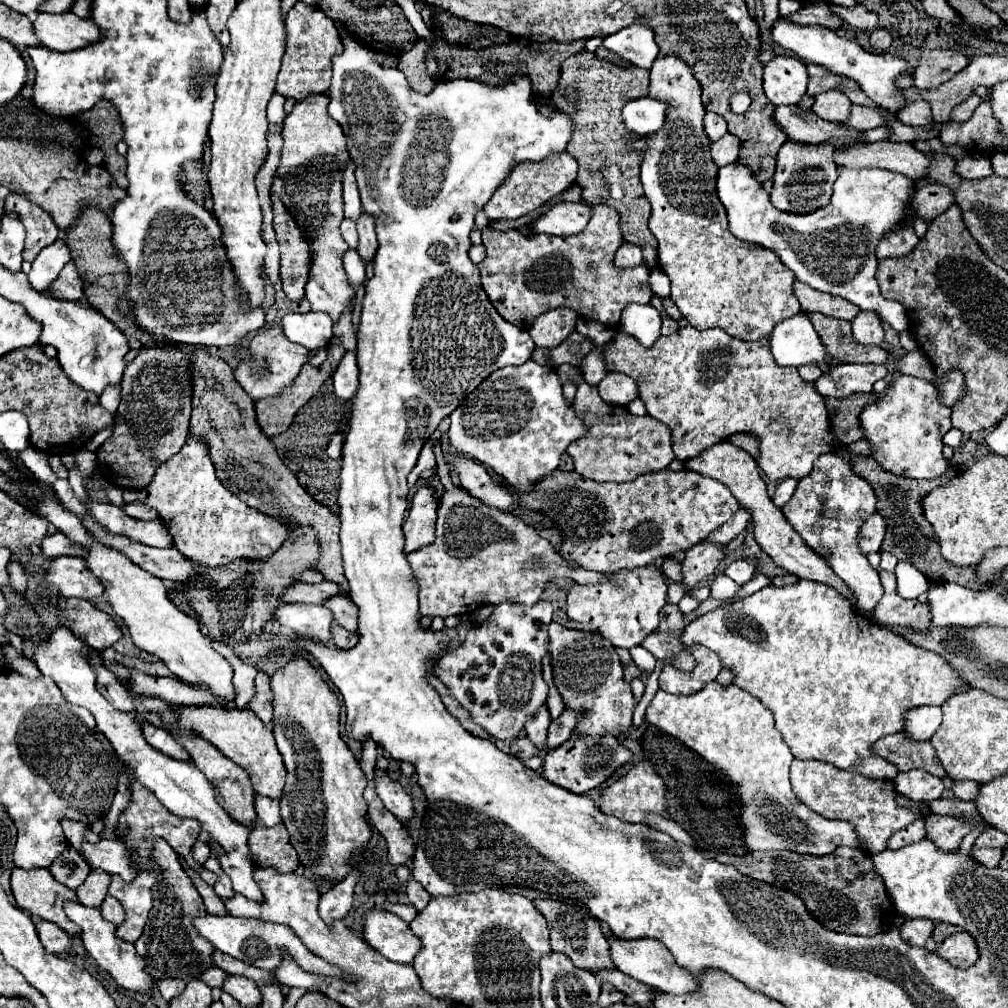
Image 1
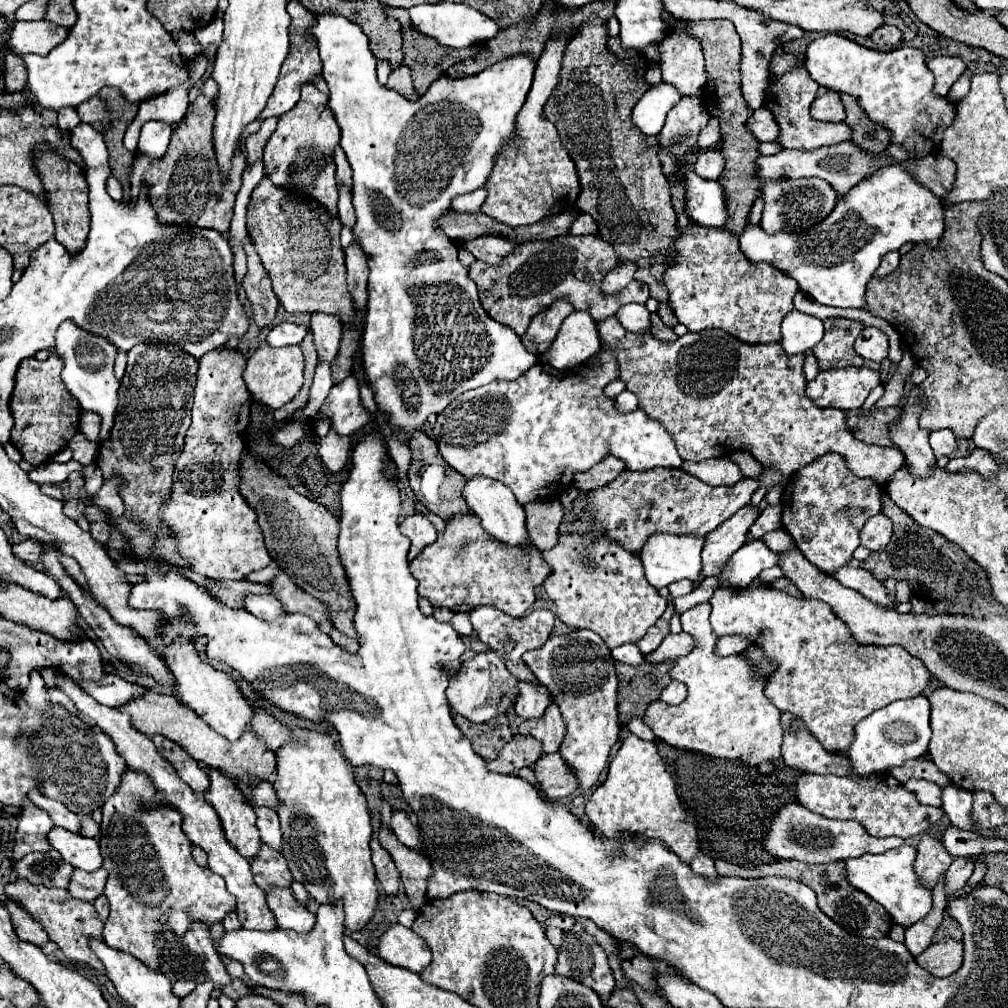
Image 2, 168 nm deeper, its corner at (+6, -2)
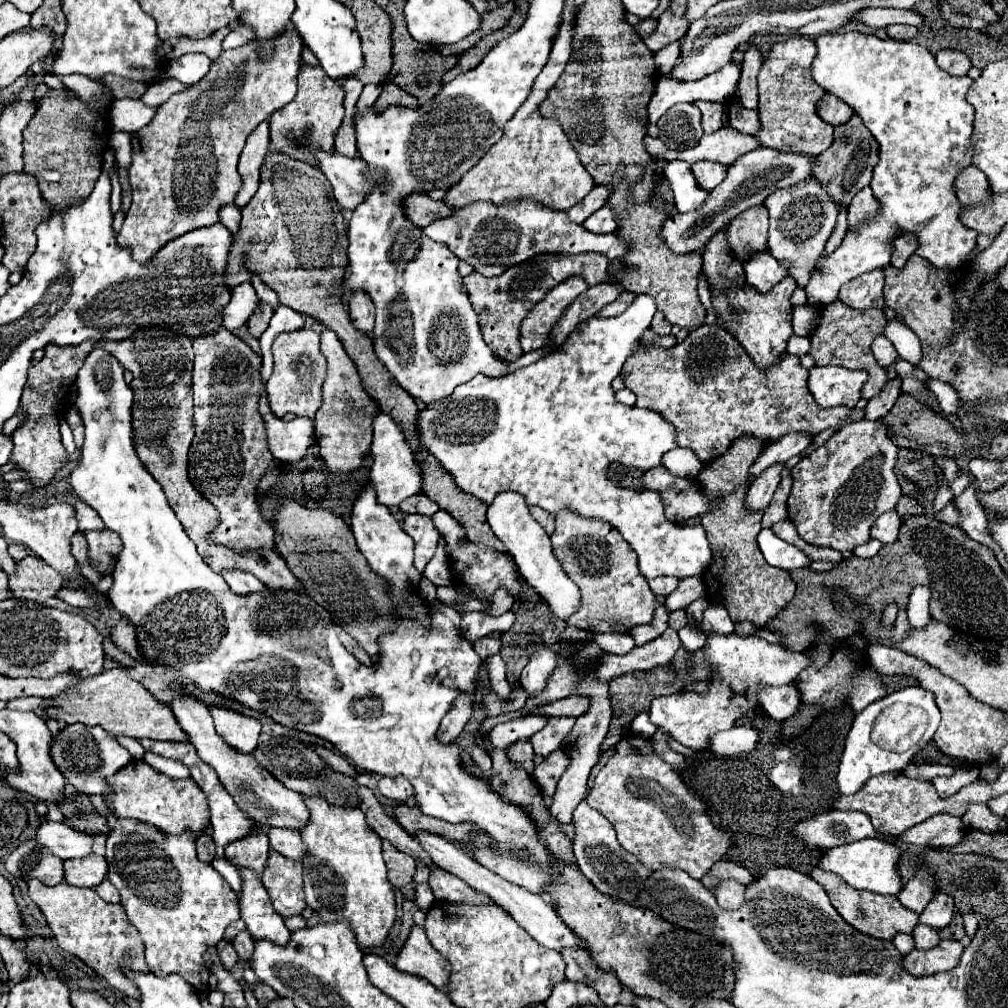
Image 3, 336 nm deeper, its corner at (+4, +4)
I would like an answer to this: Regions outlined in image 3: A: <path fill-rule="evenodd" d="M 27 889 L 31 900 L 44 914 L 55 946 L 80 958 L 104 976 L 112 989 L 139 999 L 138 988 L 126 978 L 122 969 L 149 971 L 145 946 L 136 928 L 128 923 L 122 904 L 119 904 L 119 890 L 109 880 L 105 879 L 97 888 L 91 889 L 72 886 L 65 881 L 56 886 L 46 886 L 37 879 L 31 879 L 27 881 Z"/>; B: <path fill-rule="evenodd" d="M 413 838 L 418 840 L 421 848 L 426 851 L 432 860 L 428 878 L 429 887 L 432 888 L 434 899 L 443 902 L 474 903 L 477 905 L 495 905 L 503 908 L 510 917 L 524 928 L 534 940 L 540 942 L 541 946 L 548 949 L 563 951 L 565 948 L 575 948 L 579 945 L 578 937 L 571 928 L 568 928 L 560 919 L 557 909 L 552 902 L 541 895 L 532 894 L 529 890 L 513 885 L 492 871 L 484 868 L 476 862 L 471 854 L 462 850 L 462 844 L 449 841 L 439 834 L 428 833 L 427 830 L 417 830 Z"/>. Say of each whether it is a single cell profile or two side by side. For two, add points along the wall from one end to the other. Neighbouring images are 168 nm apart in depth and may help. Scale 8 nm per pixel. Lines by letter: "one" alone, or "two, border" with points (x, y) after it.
A: two, border (95, 889), (106, 902), (118, 903)
B: two, border (433, 865), (438, 865), (456, 875), (473, 889), (485, 894), (492, 902)

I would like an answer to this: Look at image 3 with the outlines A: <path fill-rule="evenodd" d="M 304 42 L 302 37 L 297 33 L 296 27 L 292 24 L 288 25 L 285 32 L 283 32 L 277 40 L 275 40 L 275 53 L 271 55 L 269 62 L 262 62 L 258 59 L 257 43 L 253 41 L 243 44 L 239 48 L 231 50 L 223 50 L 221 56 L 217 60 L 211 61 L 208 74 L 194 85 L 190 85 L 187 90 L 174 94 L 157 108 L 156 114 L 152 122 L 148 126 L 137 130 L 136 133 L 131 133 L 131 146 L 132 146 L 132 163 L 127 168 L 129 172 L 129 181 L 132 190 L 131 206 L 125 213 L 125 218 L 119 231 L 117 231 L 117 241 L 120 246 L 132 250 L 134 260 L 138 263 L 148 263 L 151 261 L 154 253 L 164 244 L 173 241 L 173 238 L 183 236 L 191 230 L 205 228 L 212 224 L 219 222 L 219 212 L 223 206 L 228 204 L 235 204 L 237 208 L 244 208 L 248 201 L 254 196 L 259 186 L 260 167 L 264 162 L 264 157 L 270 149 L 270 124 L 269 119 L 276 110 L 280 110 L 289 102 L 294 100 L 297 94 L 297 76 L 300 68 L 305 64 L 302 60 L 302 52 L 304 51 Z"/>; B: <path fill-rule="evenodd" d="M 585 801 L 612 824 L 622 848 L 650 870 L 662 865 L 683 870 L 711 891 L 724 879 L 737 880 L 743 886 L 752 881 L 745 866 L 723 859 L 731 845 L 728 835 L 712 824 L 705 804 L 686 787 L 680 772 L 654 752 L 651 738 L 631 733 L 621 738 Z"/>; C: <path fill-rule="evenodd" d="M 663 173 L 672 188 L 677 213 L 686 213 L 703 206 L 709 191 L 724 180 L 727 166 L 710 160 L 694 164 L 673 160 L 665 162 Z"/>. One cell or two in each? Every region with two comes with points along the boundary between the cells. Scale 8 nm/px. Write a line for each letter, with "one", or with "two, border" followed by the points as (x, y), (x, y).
A: two, border (268, 120), (264, 119), (245, 140), (236, 166), (241, 177), (241, 187), (234, 203)
B: two, border (722, 859), (717, 861), (701, 879)
C: two, border (691, 164), (691, 172), (695, 181), (709, 190)

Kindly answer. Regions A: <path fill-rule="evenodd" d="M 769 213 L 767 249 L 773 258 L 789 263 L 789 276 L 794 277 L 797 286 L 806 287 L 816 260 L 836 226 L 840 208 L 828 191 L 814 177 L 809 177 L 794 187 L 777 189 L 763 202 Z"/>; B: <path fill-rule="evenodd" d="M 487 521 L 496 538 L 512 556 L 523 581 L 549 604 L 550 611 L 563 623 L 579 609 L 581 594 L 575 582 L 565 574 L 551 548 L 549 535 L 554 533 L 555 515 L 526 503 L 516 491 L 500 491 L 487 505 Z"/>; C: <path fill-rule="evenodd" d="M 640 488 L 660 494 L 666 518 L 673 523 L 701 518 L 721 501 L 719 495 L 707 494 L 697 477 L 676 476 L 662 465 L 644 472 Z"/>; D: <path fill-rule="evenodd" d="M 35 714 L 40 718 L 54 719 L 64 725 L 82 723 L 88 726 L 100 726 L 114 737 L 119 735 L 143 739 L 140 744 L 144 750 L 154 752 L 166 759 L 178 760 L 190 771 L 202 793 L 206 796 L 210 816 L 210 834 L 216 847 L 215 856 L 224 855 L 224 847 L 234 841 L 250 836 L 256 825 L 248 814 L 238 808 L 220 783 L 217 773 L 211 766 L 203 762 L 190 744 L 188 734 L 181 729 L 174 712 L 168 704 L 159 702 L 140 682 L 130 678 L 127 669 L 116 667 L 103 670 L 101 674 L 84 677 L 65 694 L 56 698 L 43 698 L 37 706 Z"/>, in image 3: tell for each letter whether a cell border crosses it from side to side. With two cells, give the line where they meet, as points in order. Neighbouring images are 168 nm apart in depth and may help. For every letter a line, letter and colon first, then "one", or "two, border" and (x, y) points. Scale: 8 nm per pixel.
A: one
B: two, border (529, 505), (529, 513), (549, 534)
C: one
D: two, border (144, 738), (152, 737), (160, 740), (188, 741)

